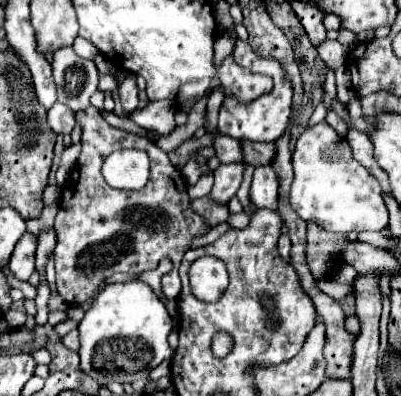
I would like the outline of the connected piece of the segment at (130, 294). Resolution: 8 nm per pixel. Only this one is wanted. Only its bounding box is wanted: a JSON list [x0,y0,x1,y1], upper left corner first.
[79,280,173,380]

